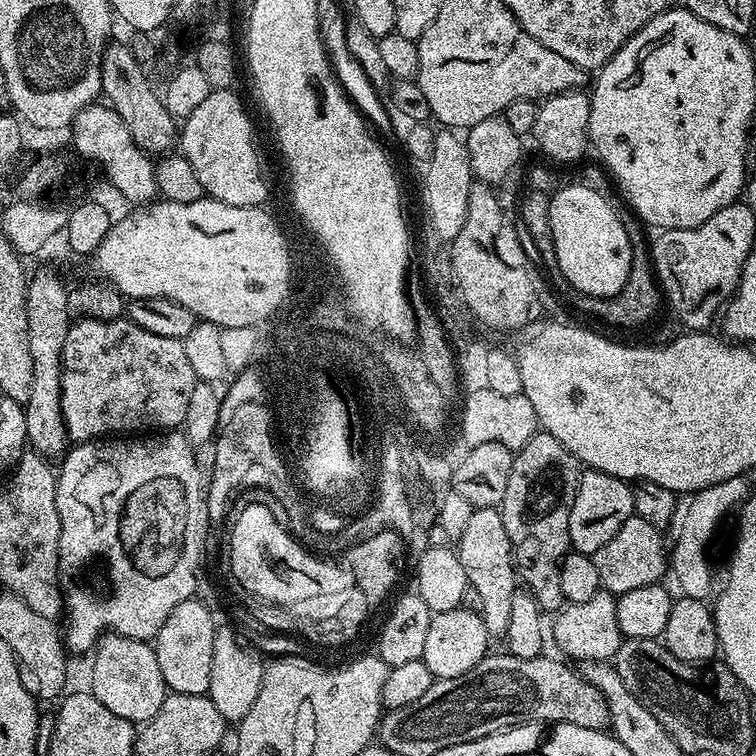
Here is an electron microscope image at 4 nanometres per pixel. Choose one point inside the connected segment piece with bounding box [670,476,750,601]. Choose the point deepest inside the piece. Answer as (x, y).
(689, 564)

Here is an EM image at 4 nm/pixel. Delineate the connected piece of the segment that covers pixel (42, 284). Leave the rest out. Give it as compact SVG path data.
M40 268L31 273L26 294L26 326L30 330L30 358L34 361L34 386L31 387L30 398L23 405L24 421L28 431L28 444L31 451L45 458L63 457L70 447L66 422L62 418L62 372L64 370L64 347L70 317L68 314L69 285L60 281L60 276L52 268Z

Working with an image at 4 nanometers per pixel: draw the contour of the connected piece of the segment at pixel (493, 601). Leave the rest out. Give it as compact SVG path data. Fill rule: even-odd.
M473 508L466 528L458 541L458 555L462 570L466 570L468 586L478 590L482 602L480 617L489 637L503 638L510 626L510 609L518 591L518 573L512 558L510 538L496 508Z

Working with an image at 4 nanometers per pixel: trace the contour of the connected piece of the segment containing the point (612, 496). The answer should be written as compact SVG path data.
M581 471L574 502L570 506L568 542L571 551L593 556L602 550L602 546L606 546L606 542L610 542L610 538L614 538L614 534L618 534L622 522L626 522L626 518L632 515L632 488L629 481L605 472Z

